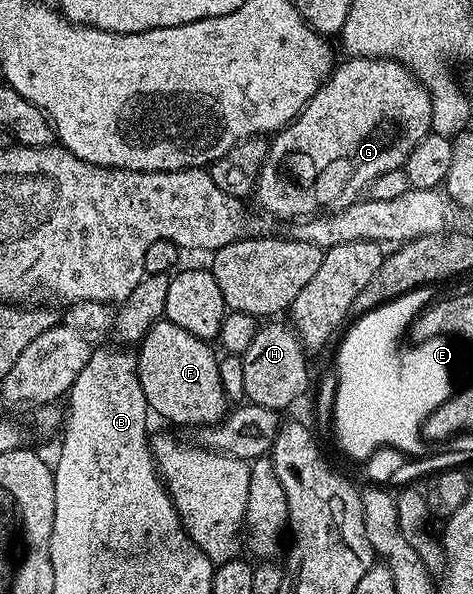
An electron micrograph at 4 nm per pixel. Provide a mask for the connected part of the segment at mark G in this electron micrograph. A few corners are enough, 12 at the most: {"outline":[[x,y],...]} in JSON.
{"outline":[[349,58],[272,135],[274,219],[347,208],[431,133],[429,90]]}

